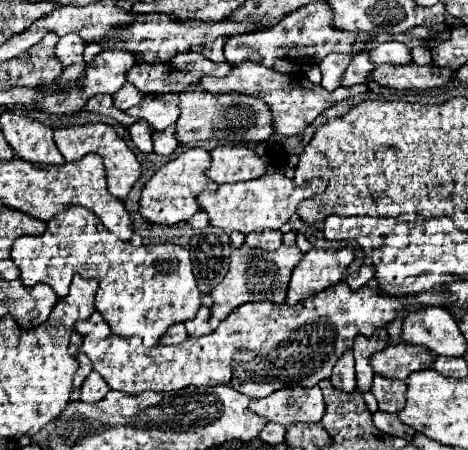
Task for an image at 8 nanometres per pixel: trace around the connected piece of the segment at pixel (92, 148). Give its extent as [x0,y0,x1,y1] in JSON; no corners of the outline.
[55,123,141,199]

